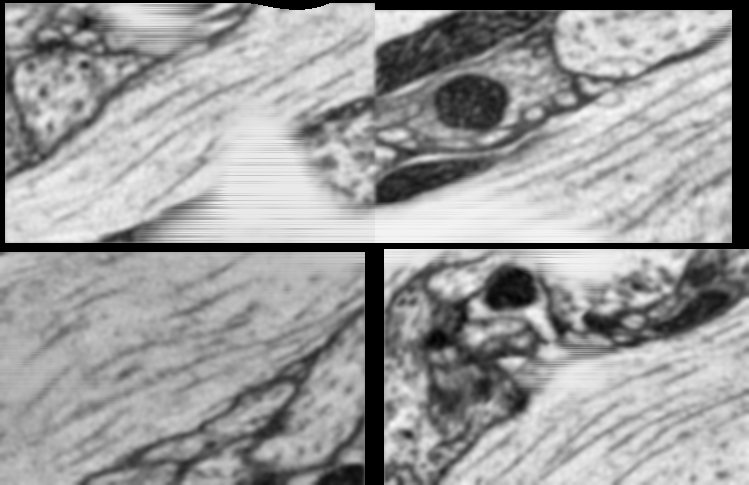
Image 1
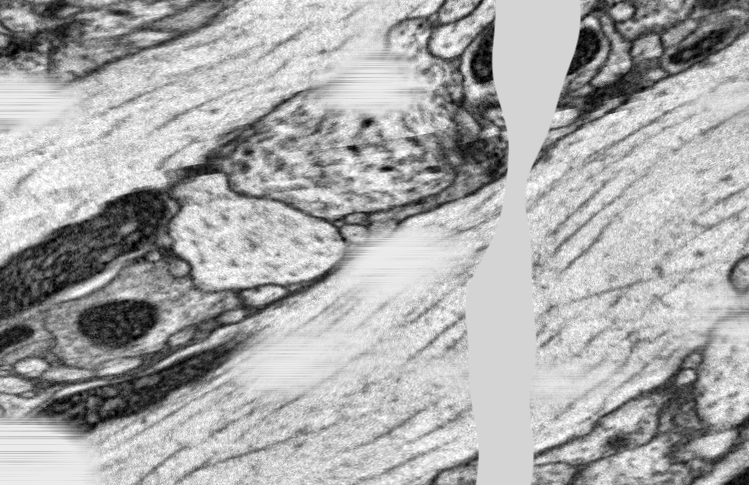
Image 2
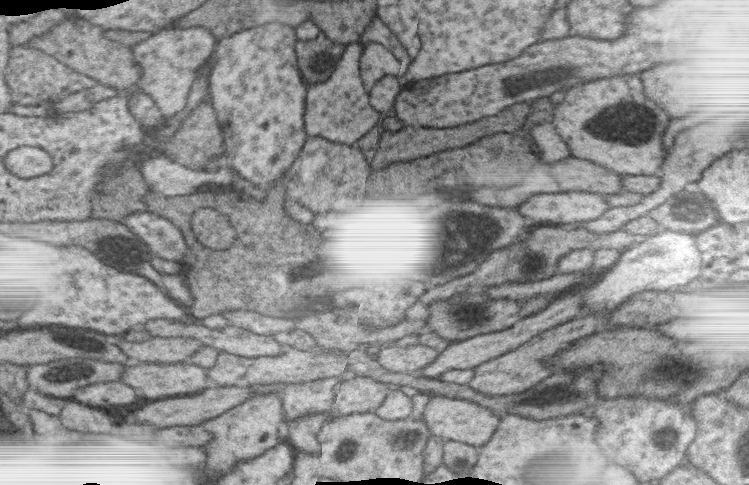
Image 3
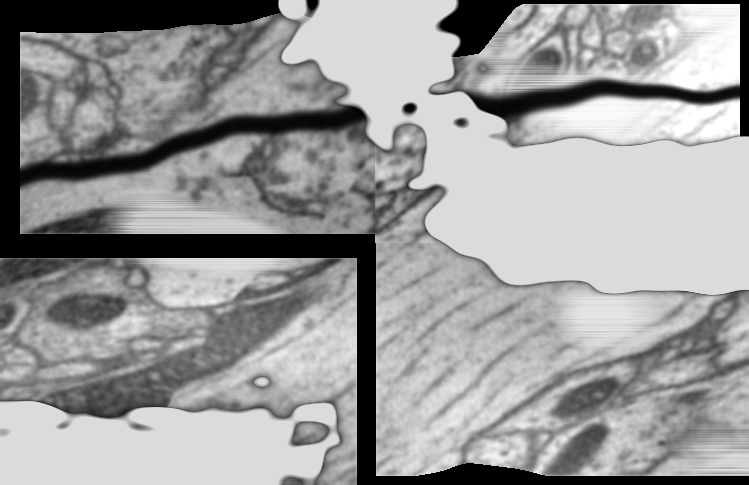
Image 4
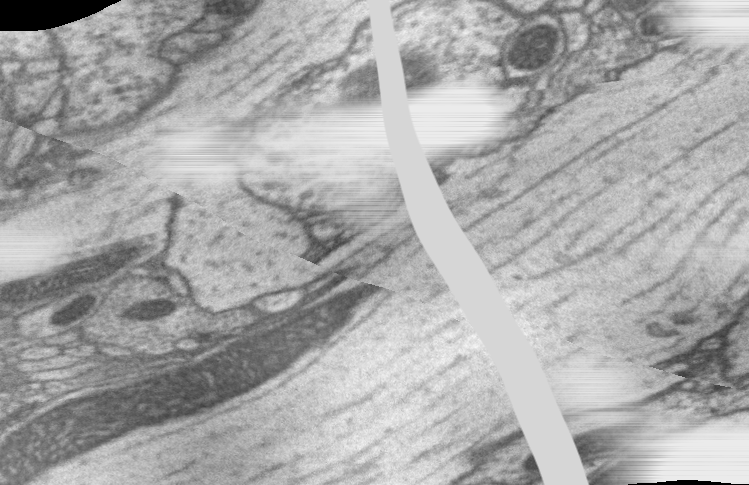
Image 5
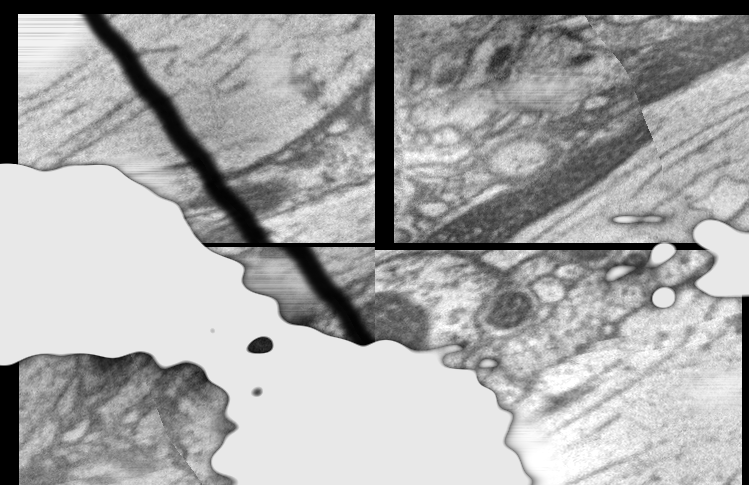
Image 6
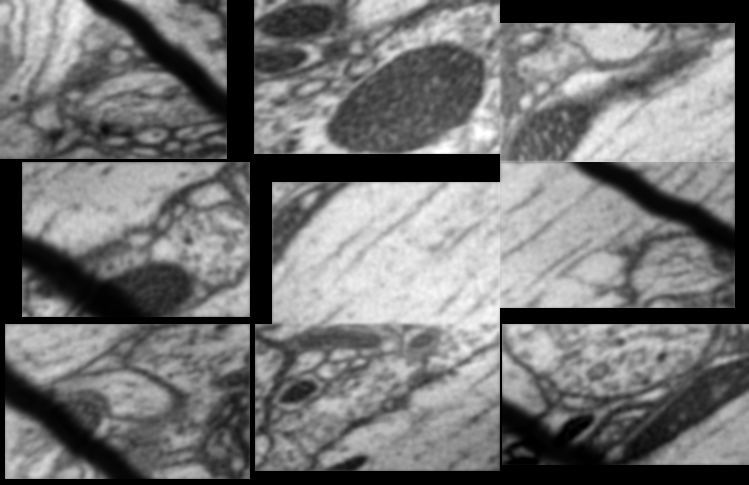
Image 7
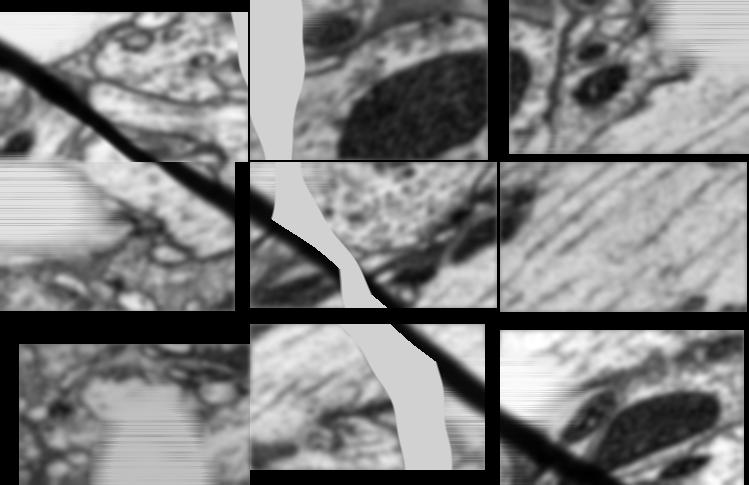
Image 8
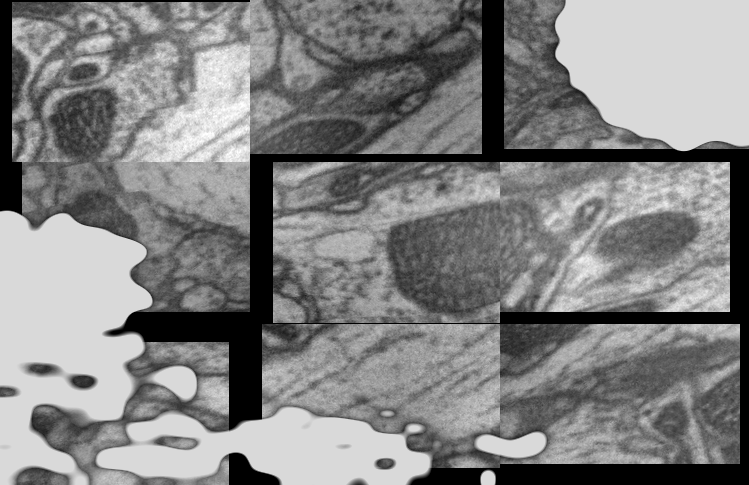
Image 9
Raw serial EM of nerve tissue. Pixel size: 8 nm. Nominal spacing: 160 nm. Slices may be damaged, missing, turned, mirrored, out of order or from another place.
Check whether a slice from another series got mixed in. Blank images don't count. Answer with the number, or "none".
3

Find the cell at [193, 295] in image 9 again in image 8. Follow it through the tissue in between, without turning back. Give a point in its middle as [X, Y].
[137, 304]

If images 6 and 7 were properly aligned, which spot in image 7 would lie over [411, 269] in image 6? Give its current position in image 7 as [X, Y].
[442, 25]

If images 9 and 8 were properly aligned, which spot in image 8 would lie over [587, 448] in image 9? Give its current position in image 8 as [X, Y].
[326, 449]

